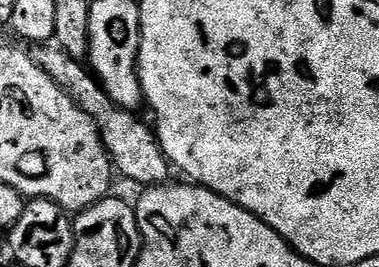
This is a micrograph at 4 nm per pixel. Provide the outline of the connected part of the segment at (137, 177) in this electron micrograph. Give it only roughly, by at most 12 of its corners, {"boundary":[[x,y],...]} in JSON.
{"boundary":[[57,46],[34,59],[96,122],[119,175],[169,183],[155,131]]}

